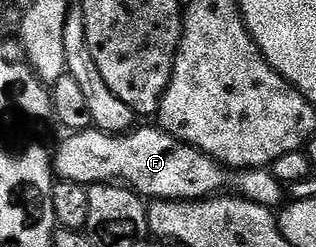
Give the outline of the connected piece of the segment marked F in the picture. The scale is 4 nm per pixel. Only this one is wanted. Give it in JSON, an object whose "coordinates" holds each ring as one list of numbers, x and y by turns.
{"coordinates":[[156,124,137,125,127,134,104,134,89,128,69,133,67,137,52,155,52,168,61,182,77,182,86,187,100,182,123,184,145,200,161,202,198,202,227,192,273,212,286,202,286,187,273,176,271,169,233,170,222,166,209,154,179,142]]}

